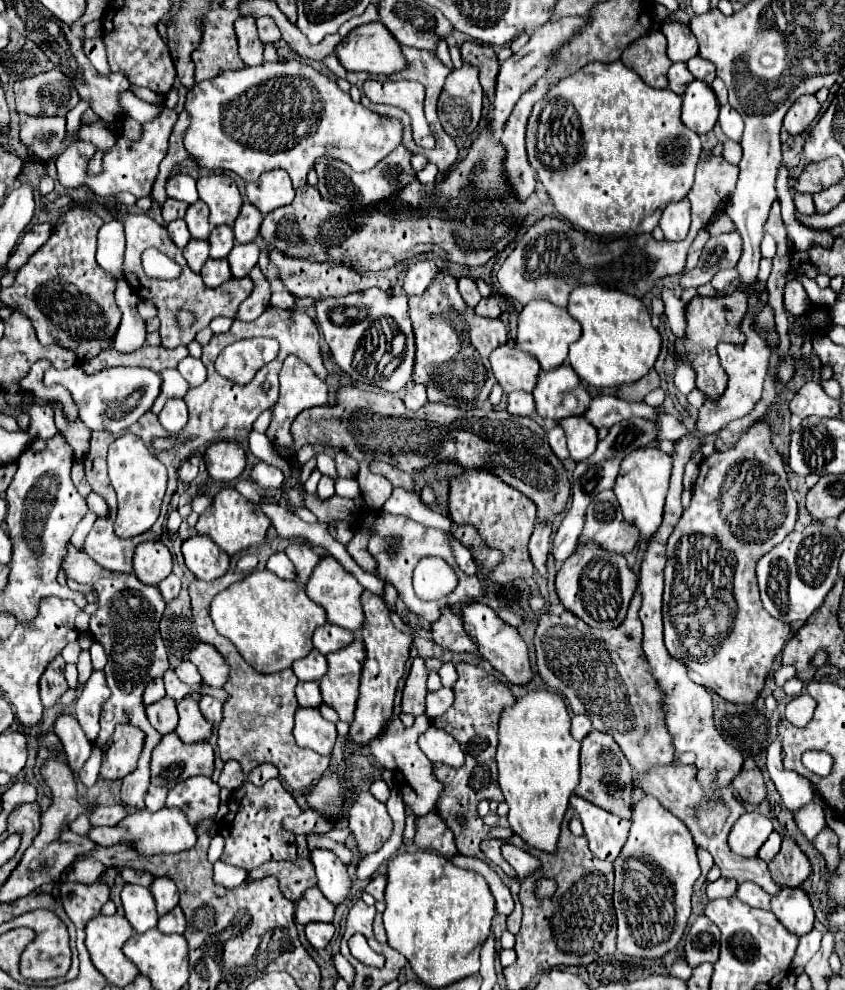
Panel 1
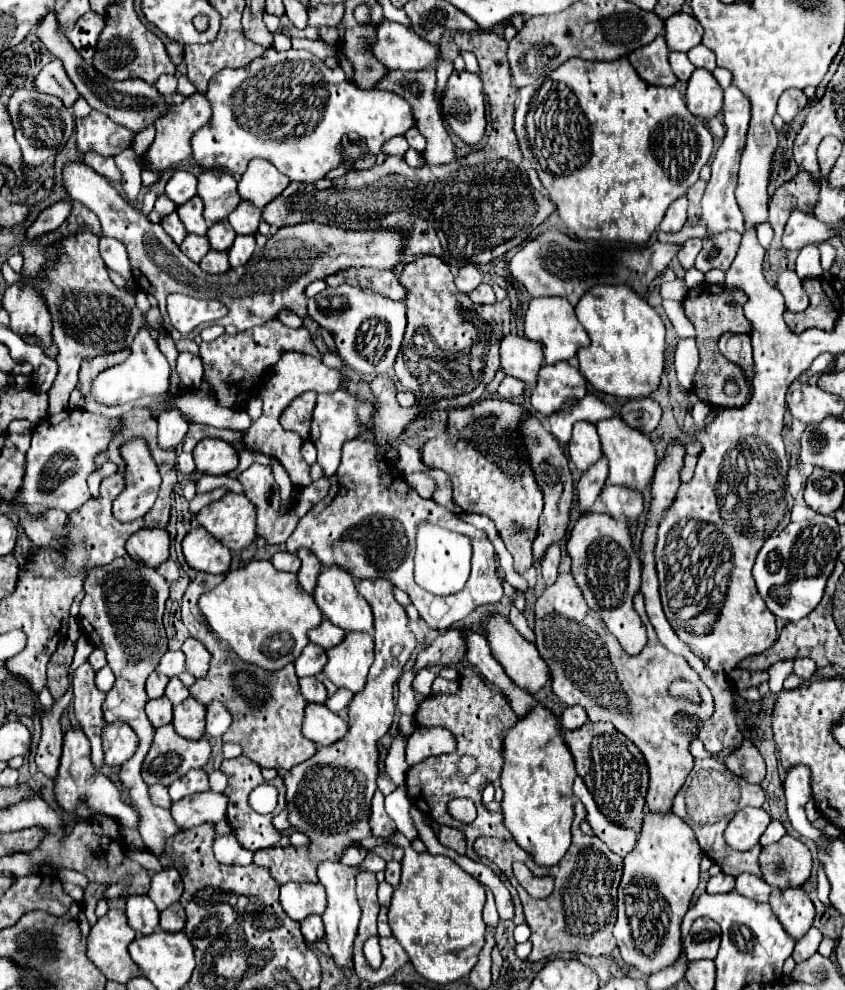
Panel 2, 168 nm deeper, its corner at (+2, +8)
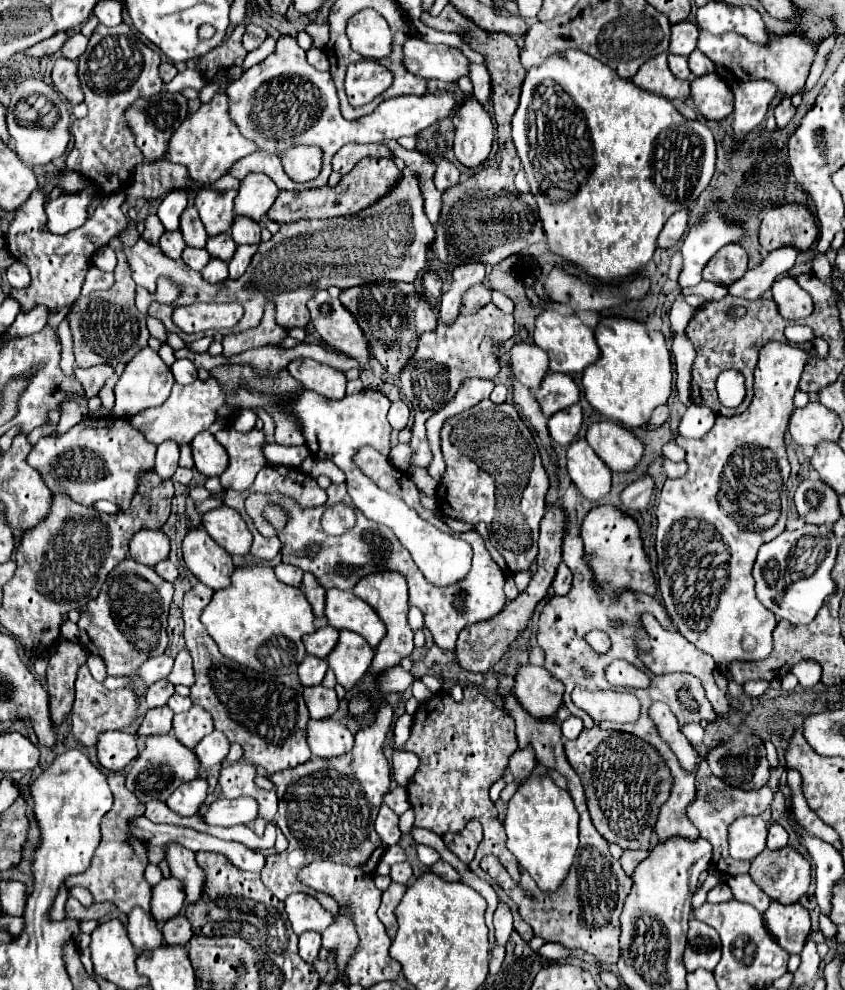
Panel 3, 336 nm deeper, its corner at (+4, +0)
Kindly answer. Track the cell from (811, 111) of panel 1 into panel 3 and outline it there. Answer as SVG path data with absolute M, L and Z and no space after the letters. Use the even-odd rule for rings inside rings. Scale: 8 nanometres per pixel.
M783 96L783 98L779 100L779 104L775 106L777 126L779 126L779 128L785 128L785 126L791 122L793 114L795 114L795 106L791 104L791 98L789 98L789 96Z

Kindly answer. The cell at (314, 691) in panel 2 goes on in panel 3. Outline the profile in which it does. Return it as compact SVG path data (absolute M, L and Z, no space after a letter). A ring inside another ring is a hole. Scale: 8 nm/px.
M311 686L311 688L305 688L303 696L313 720L329 718L337 710L337 694L333 688Z

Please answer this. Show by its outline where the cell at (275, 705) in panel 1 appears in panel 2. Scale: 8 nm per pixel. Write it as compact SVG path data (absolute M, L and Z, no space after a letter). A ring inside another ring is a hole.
M197 572L195 580L191 580L191 584L183 596L183 602L181 602L183 624L187 626L191 636L197 638L199 642L203 642L205 648L213 656L209 674L201 680L195 680L195 684L189 688L189 692L199 702L219 700L231 712L233 724L223 734L223 738L221 738L223 742L239 744L243 748L243 756L249 758L251 762L259 764L261 768L291 770L293 766L313 758L313 754L317 752L317 746L313 742L307 742L301 736L301 722L303 722L303 710L305 710L307 700L299 692L297 674L295 674L293 664L289 664L273 674L271 672L269 674L265 674L265 672L251 674L249 666L243 664L237 658L237 654L233 654L233 650L229 650L229 644L223 642L221 638L217 638L209 630L205 616L201 614L201 608L199 608L199 598L207 590L213 590L217 584L221 584L223 578L225 578L225 574L213 576L213 574ZM263 690L267 692L265 696L261 696Z

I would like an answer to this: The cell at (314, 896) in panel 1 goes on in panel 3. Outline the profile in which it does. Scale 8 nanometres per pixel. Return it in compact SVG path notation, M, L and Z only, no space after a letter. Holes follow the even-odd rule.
M291 894L285 900L285 910L297 936L307 930L323 932L333 922L333 916L309 894Z

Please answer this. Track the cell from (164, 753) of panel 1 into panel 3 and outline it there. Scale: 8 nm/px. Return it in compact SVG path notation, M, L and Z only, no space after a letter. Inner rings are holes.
M173 734L147 736L143 750L135 758L127 774L127 790L131 790L141 802L151 802L151 800L165 802L179 784L187 780L195 780L197 776L199 776L199 762L193 750L185 748Z

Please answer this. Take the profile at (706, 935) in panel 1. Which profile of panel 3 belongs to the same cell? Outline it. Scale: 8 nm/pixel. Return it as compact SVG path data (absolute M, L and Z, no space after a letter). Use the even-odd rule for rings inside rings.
M691 918L687 948L685 948L687 972L693 972L697 968L715 970L719 958L721 958L721 940L715 928Z

